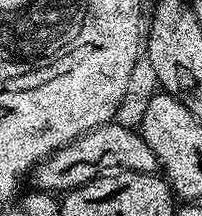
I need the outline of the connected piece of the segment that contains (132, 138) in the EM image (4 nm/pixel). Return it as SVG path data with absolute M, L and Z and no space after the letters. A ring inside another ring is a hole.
M112 121L93 129L89 133L85 133L81 137L77 137L73 141L69 141L61 149L57 149L53 154L42 159L35 170L31 172L29 179L30 182L36 183L34 186L38 190L48 193L66 193L75 187L84 187L87 182L99 175L114 173L118 170L136 171L137 173L149 175L159 171L159 162L157 157L153 157L153 149L149 149L149 145L145 145L142 135L134 126L122 127L119 121Z

